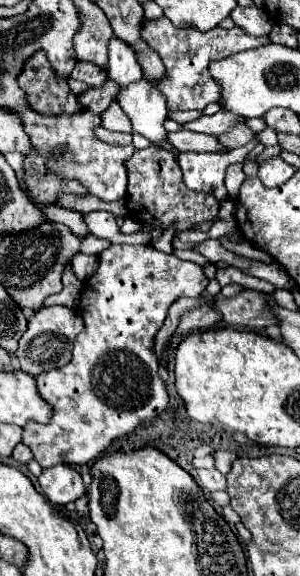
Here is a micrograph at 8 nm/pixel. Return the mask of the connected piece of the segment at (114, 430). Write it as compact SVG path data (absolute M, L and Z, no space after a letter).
M111 245L107 247L101 255L99 255L99 269L95 271L95 275L91 279L87 279L85 283L85 289L81 293L81 299L79 299L79 305L77 305L77 311L81 313L83 321L85 321L85 329L77 335L77 341L75 341L75 347L73 347L73 359L61 367L61 369L53 369L49 373L41 373L41 377L37 377L37 389L41 393L41 397L53 407L55 415L53 415L53 421L49 421L49 425L37 425L37 423L29 423L25 429L23 429L23 443L33 451L35 455L35 461L41 465L41 467L53 467L53 465L59 465L59 463L67 463L67 465L81 465L81 463L89 463L97 457L101 457L105 453L105 449L111 445L113 439L117 437L123 437L123 435L129 435L133 433L145 419L153 419L157 417L165 407L167 407L167 389L165 389L165 383L161 381L157 369L159 369L159 363L157 363L157 355L153 353L153 341L155 341L155 335L157 331L161 329L165 317L167 317L167 309L173 301L181 299L181 297L201 297L205 287L207 287L209 279L207 275L203 273L203 267L199 267L197 263L191 263L191 261L183 261L175 255L165 255L165 253L159 253L155 251L153 247L149 245Z

